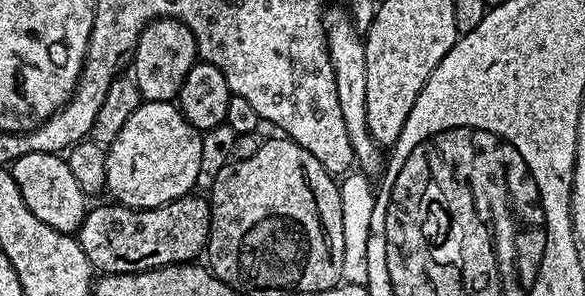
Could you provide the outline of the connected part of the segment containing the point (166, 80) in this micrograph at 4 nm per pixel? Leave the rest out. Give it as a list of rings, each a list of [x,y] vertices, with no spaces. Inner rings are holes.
[[[155,18],[136,41],[136,48],[130,58],[130,70],[134,75],[140,96],[146,102],[171,102],[177,97],[190,72],[198,60],[196,37],[185,22],[178,18]]]

